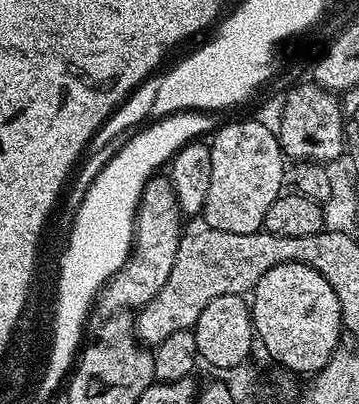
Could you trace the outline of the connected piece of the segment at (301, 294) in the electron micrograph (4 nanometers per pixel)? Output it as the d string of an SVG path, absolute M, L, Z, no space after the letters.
M288 262L276 264L276 268L268 268L264 276L254 285L250 316L254 319L254 332L257 341L267 349L269 357L278 361L283 371L289 371L295 376L313 376L323 370L328 360L339 349L338 337L343 337L342 309L336 292L332 292L332 284L316 272L308 264Z

